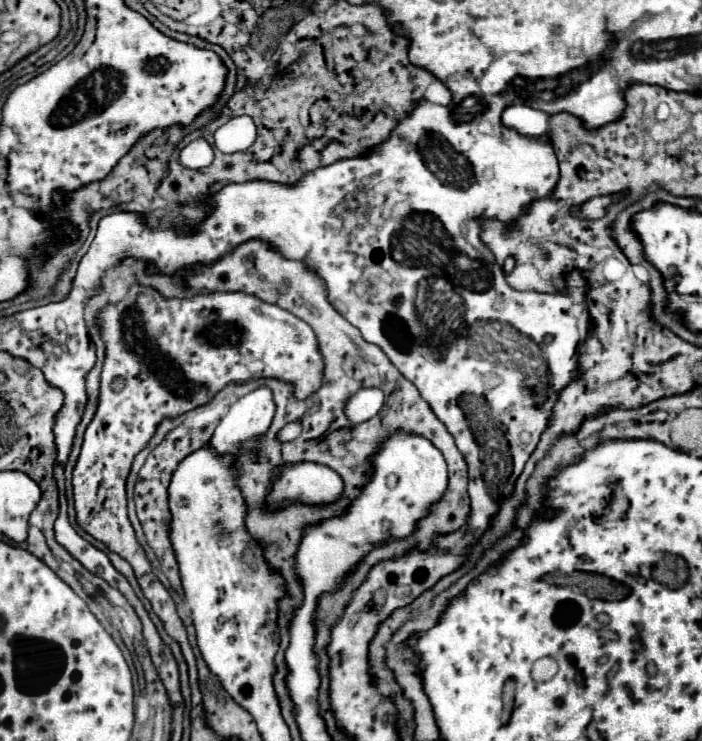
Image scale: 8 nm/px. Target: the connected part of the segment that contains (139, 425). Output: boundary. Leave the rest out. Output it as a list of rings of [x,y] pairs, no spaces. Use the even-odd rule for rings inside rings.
[[[134,286],[124,300],[108,304],[98,318],[106,342],[106,362],[98,410],[86,428],[82,452],[74,468],[76,518],[90,536],[132,564],[152,610],[182,648],[188,662],[192,696],[196,696],[200,694],[198,670],[186,626],[168,590],[152,572],[126,514],[126,478],[134,456],[148,446],[164,418],[178,418],[208,404],[228,384],[246,384],[258,378],[292,380],[296,384],[296,398],[306,400],[320,388],[324,358],[320,356],[316,334],[304,320],[280,306],[242,292],[214,292],[190,300],[166,300],[152,288]]]

